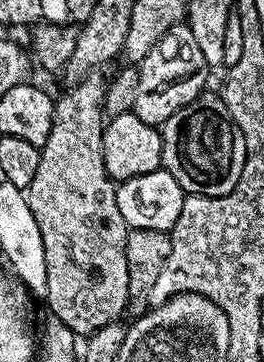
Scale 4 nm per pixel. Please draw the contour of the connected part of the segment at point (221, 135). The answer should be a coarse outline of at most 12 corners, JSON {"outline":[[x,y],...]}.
{"outline":[[221,94],[162,124],[162,167],[187,195],[236,189],[246,142]]}

